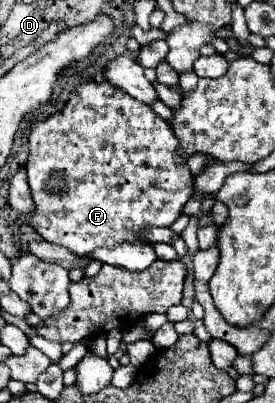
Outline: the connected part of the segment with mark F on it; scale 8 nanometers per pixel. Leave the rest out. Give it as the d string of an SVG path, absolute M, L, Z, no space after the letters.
M84 81L70 93L70 99L58 113L32 125L26 175L34 211L24 215L24 223L34 227L42 239L62 245L76 255L124 241L140 241L136 231L144 227L170 227L190 199L194 183L190 169L176 165L176 149L178 141L168 121L160 119L148 105L128 97L122 89L108 87L100 93L100 83Z

